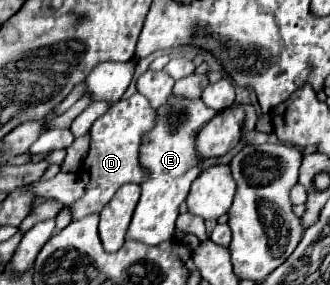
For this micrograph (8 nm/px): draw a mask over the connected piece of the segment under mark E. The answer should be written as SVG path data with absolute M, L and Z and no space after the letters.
M171 94L163 106L155 110L155 126L143 134L139 148L139 164L147 172L147 180L141 182L141 200L135 208L127 238L145 244L161 244L173 238L175 220L179 216L179 204L187 198L193 180L201 174L203 158L195 150L195 136L217 114L207 108L201 98L185 98Z

